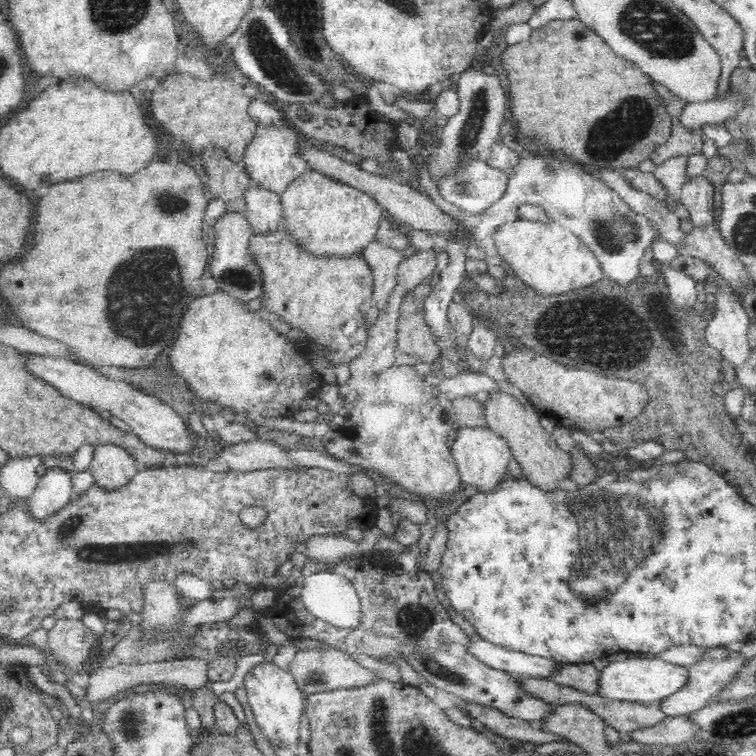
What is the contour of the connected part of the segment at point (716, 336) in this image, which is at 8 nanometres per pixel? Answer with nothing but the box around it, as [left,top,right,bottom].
[705,262,750,367]

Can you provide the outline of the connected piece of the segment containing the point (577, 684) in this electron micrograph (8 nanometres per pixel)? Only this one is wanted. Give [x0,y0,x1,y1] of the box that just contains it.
[549,663,600,695]

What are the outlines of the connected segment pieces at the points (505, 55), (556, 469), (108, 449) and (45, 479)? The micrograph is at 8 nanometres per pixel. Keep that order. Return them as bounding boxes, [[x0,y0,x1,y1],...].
[[501,17,673,172],[484,390,571,491],[89,444,136,490],[30,467,77,519]]

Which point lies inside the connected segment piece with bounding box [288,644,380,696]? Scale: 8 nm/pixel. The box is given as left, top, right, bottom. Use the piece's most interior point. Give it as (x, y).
(315, 670)

